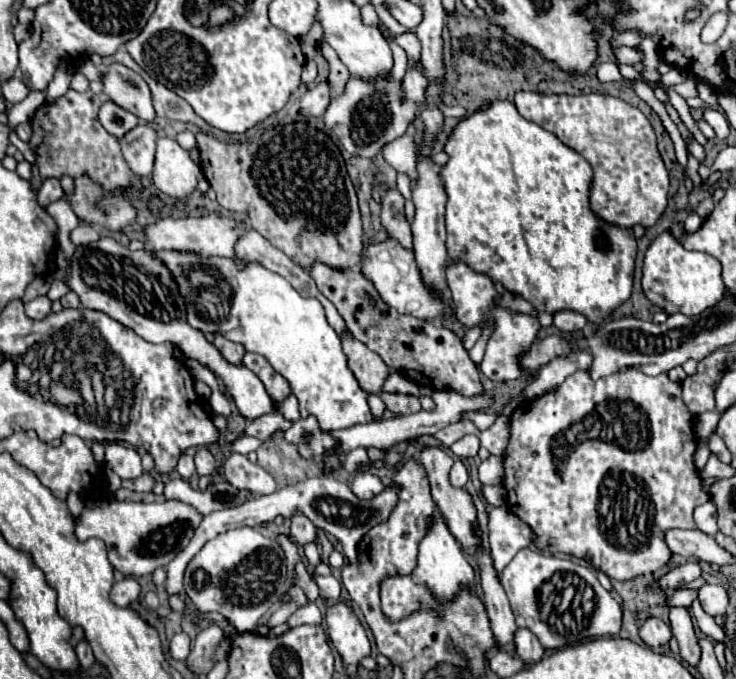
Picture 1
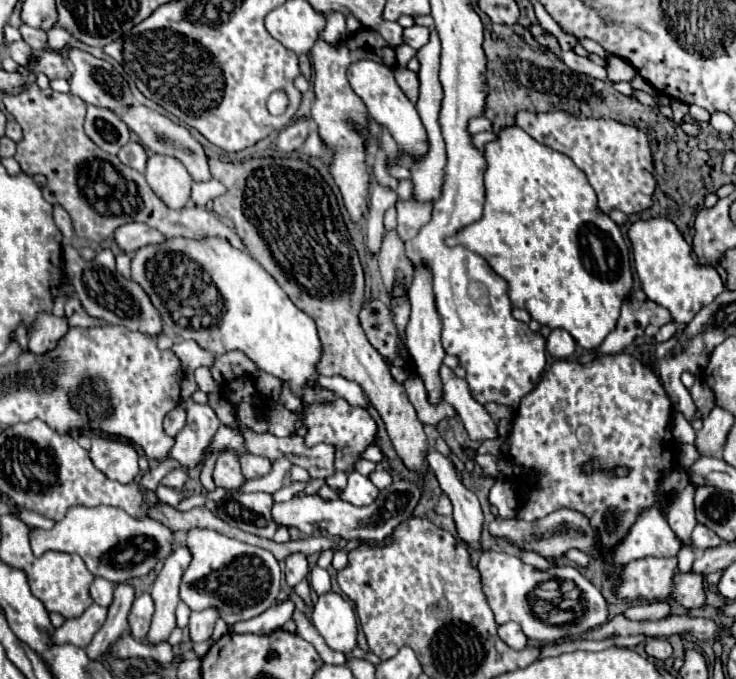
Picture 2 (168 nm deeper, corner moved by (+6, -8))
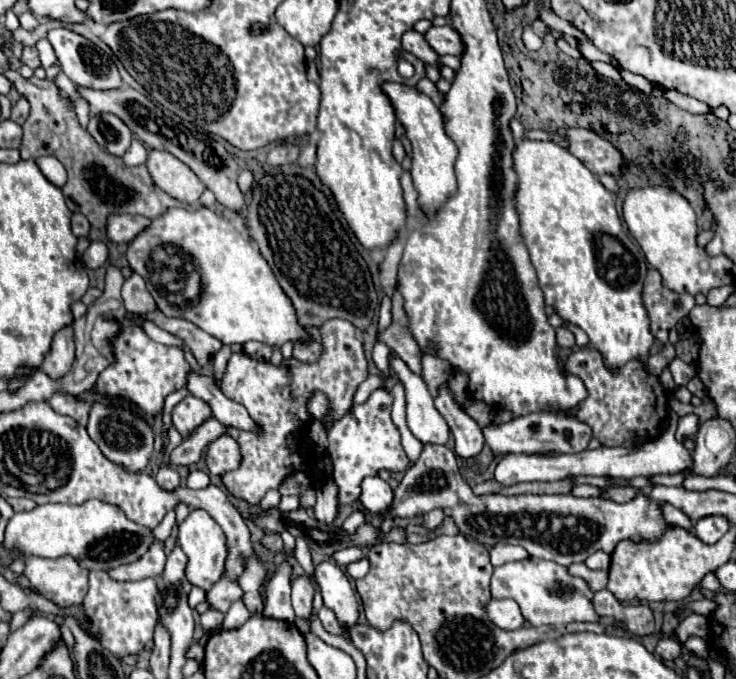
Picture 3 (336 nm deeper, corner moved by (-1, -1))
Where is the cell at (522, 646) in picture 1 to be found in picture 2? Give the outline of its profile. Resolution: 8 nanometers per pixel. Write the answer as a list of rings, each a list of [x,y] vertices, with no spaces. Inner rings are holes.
[[[508,621],[508,623],[498,625],[498,637],[500,637],[504,643],[508,643],[512,649],[526,647],[526,635],[522,633],[520,625],[514,623],[514,621]]]

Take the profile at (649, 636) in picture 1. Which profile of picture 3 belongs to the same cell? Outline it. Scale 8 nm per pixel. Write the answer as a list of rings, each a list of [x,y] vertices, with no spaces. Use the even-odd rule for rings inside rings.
[[[661,638],[657,642],[657,648],[655,652],[663,658],[663,660],[675,660],[679,654],[681,654],[681,644],[673,638]]]

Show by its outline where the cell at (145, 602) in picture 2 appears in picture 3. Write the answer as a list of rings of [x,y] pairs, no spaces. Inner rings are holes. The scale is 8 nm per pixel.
[[[107,572],[89,574],[89,592],[83,602],[85,620],[89,630],[99,636],[101,644],[115,656],[139,654],[147,640],[153,638],[155,628],[155,580],[145,578],[141,582],[117,582]]]

